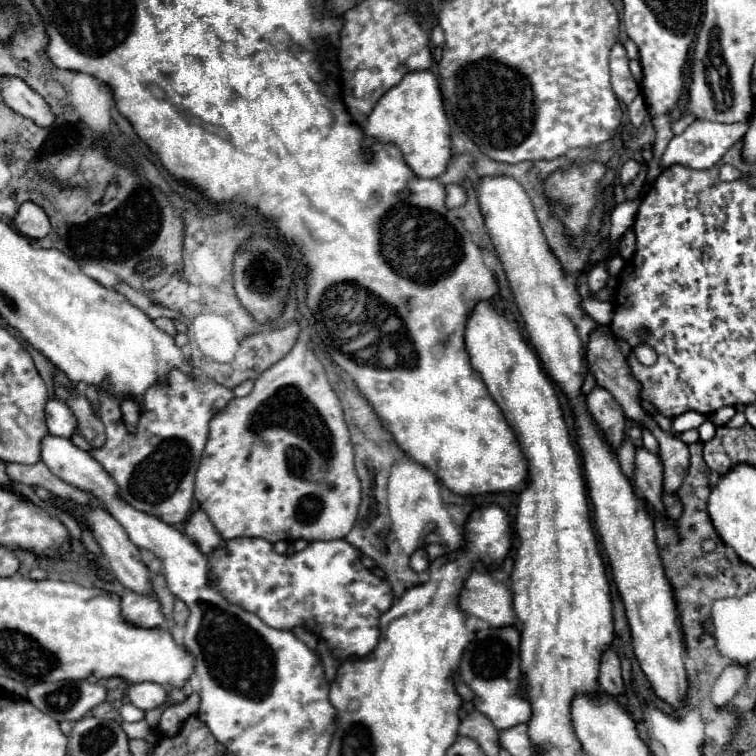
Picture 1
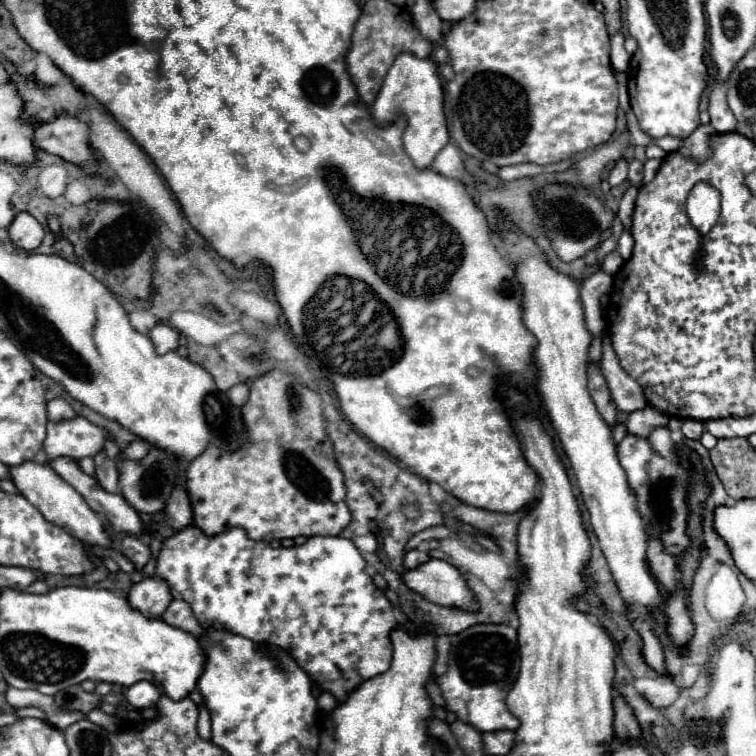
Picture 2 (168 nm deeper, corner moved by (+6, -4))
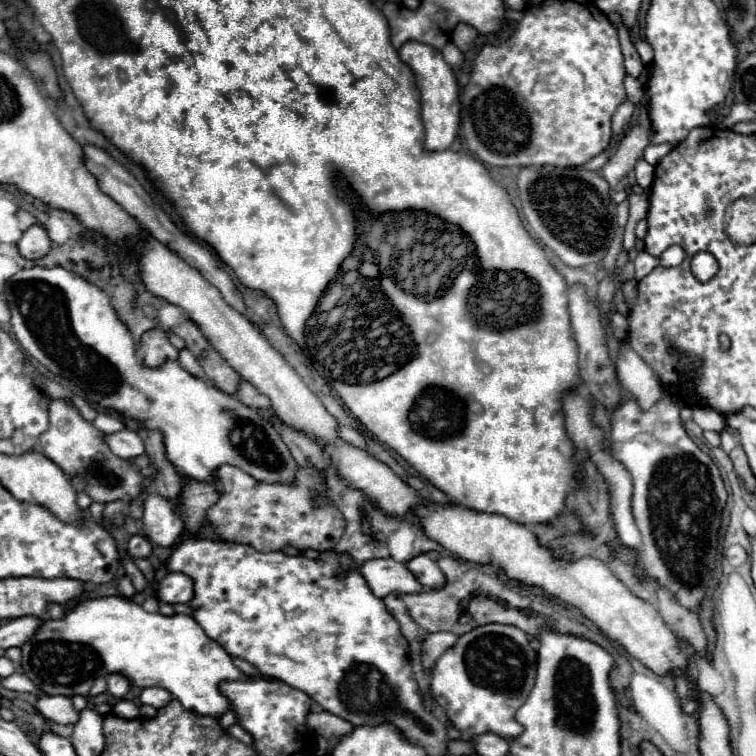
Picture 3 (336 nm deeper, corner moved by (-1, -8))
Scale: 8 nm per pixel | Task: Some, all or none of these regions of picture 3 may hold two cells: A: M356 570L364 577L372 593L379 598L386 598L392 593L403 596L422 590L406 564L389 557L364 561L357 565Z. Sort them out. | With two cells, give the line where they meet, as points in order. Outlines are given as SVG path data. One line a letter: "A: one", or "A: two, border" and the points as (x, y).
A: one

